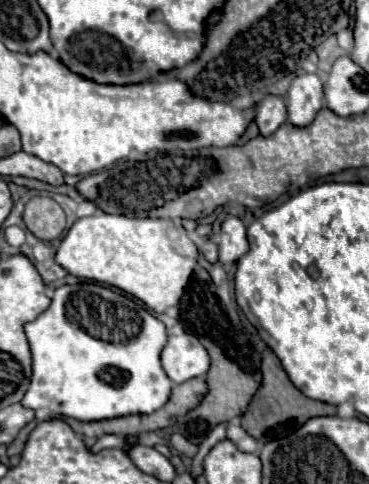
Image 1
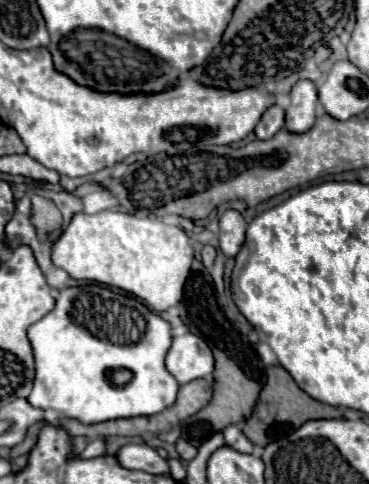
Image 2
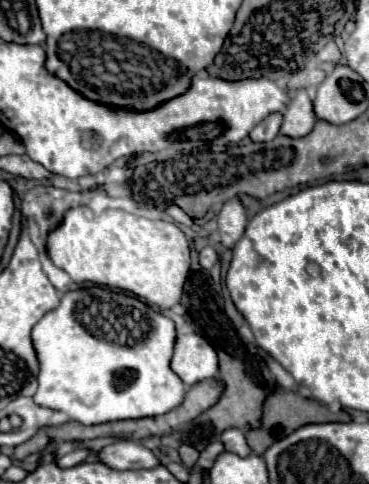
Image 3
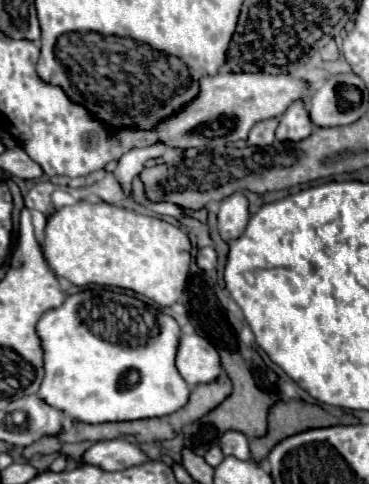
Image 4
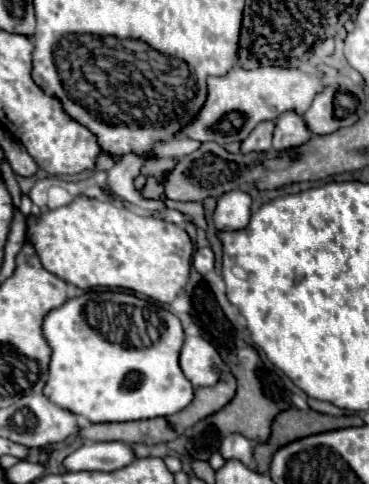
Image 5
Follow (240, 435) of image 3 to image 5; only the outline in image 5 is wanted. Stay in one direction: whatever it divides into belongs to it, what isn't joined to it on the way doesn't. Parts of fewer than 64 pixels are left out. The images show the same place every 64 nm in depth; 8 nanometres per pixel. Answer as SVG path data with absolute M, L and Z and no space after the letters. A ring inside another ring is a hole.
M228 434L220 444L220 454L224 460L240 460L244 464L252 462L252 442L242 434Z

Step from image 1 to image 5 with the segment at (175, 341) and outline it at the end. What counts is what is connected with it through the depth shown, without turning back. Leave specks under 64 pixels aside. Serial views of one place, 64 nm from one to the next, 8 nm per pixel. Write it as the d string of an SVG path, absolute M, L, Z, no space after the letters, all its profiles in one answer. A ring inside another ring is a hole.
M192 336L184 338L184 346L180 352L180 368L184 376L192 382L192 386L200 388L218 382L224 362L208 340Z

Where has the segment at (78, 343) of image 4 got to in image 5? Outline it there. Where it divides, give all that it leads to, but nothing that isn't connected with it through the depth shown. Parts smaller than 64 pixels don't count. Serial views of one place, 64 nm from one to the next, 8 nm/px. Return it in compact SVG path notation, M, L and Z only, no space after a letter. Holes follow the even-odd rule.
M88 290L82 296L66 300L60 308L50 310L42 322L42 332L52 350L44 396L76 416L90 422L146 420L176 414L194 398L194 388L178 366L184 340L180 320L148 300L126 292Z

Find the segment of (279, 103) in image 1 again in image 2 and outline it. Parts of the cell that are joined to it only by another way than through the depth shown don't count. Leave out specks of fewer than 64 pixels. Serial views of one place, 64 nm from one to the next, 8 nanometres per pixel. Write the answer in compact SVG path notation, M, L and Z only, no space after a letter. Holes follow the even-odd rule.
M272 104L272 108L268 108L268 112L264 112L264 116L260 118L260 122L256 124L254 132L260 140L268 140L272 138L280 128L284 126L284 110L278 104Z

